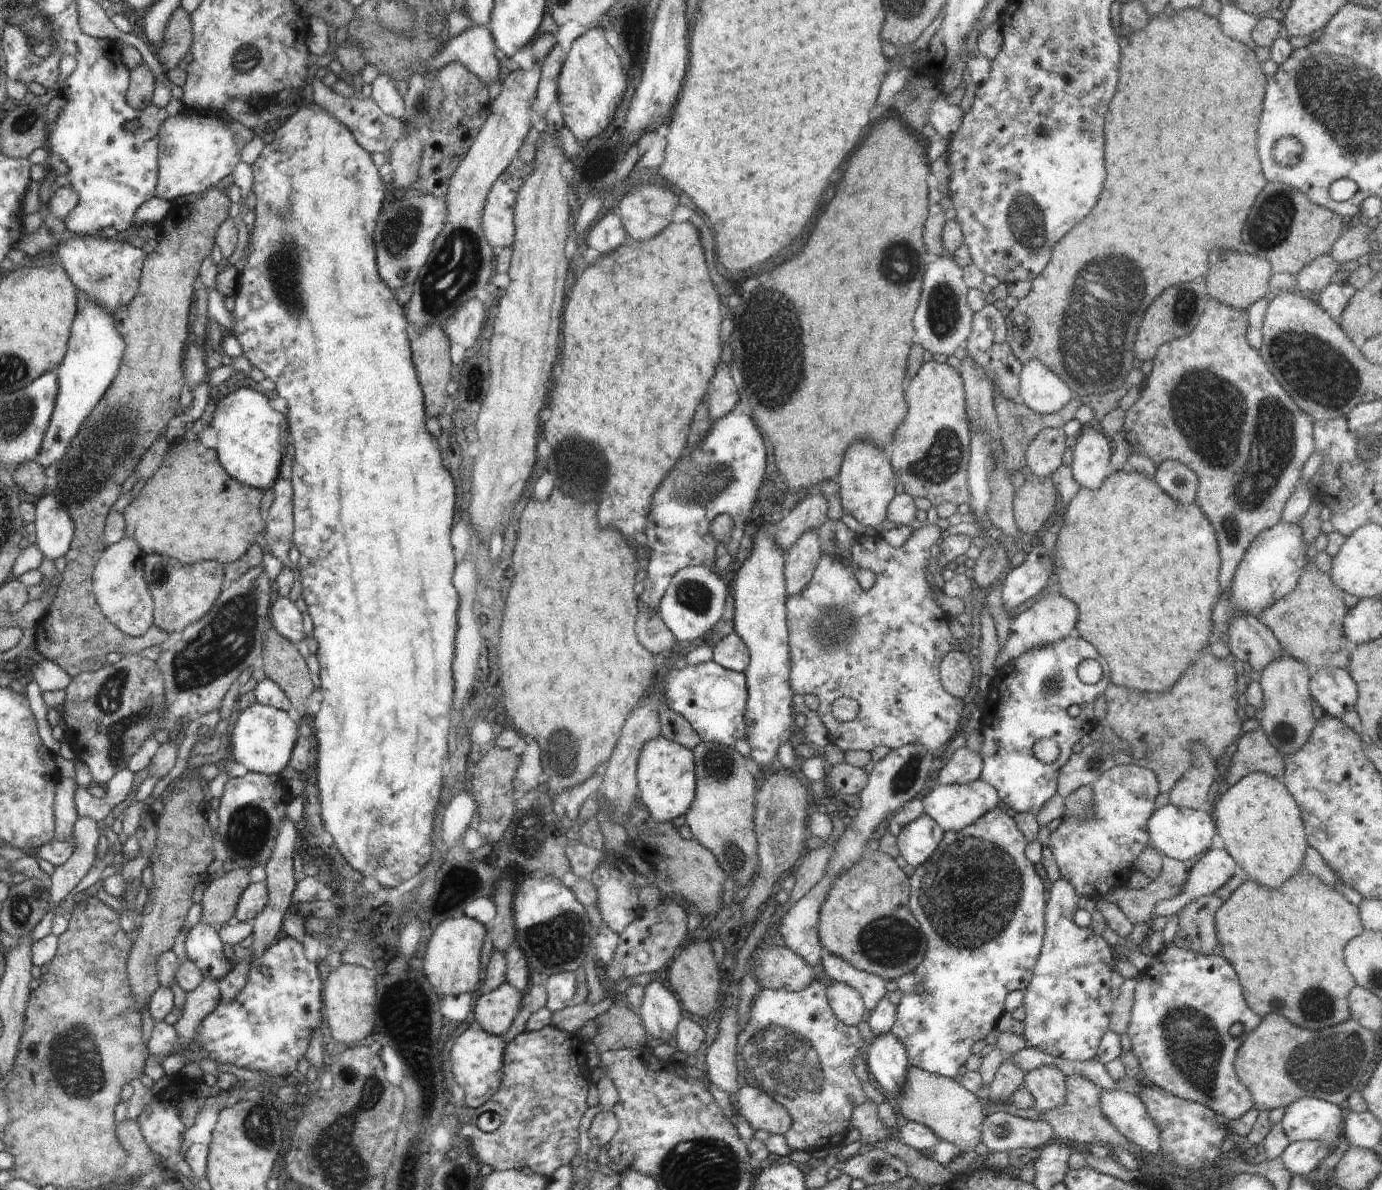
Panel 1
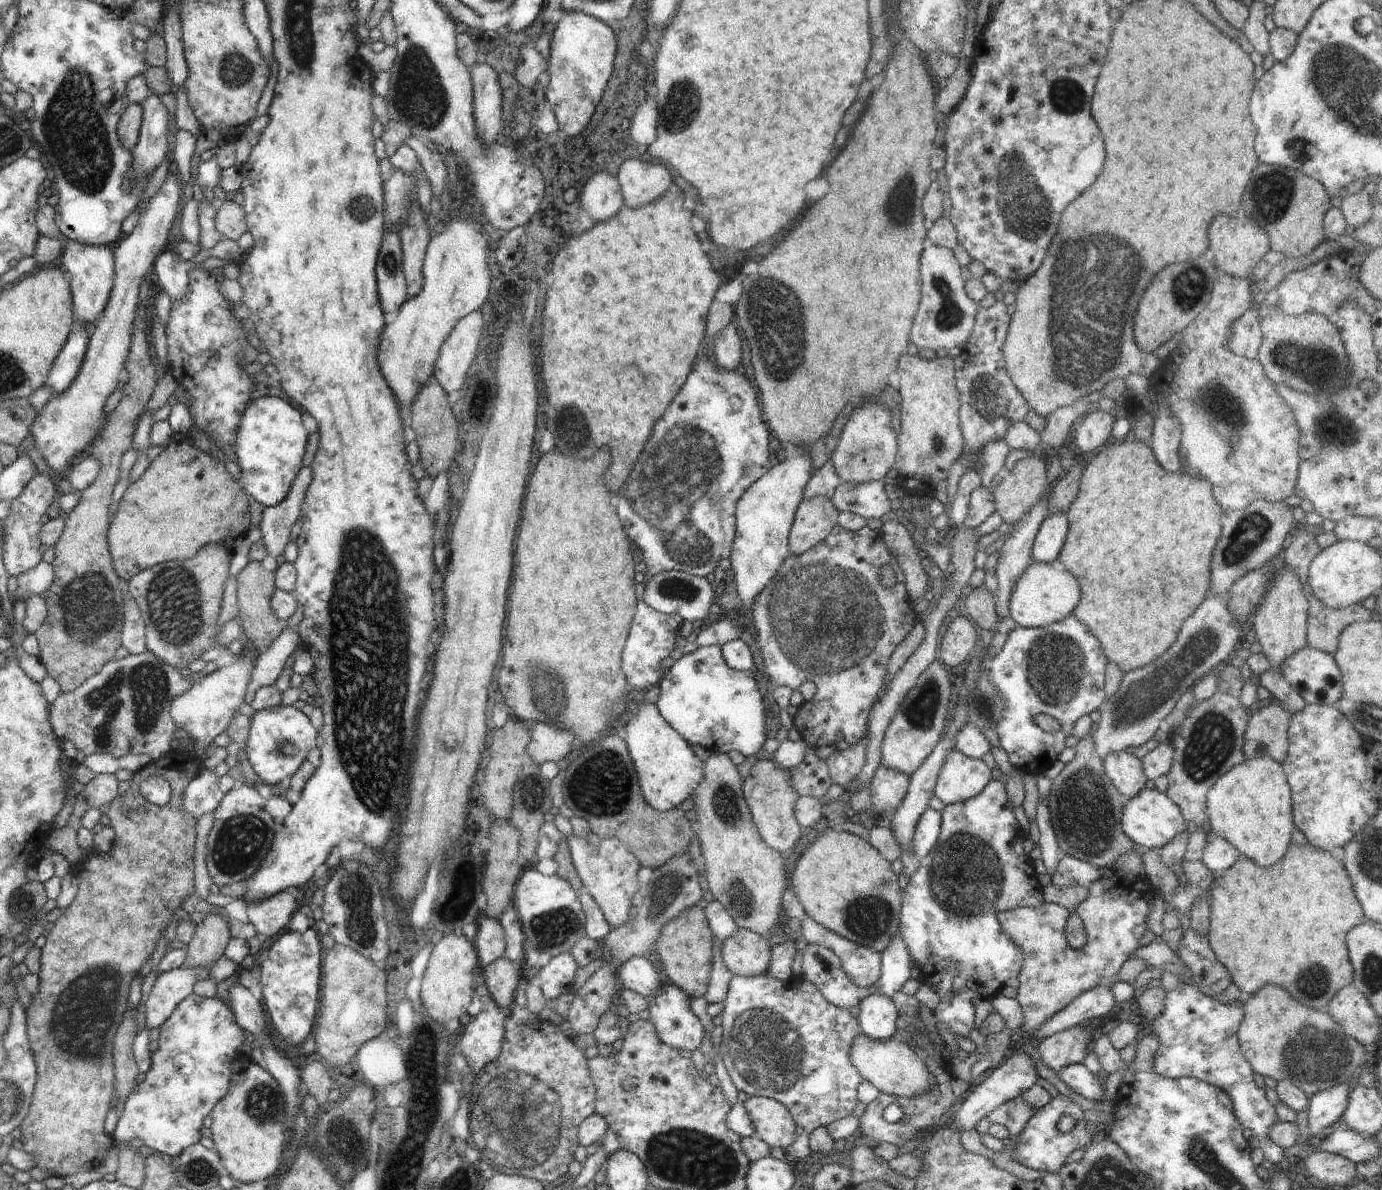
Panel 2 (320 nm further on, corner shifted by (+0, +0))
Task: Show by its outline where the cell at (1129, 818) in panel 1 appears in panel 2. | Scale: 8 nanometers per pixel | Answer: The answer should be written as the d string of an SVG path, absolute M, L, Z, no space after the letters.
M1118 751L1108 753L1102 760L1110 782L1124 798L1130 798L1145 787L1147 778L1141 759L1136 755Z

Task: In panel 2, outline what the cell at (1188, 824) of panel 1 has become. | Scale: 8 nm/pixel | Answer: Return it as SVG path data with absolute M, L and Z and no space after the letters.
M1144 787L1130 798L1124 798L1125 803L1122 811L1121 823L1126 836L1141 847L1162 848L1177 834L1186 831L1186 824L1181 810L1172 802L1167 794L1156 789Z

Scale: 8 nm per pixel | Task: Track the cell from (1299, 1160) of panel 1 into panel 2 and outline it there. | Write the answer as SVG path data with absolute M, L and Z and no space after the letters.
M1350 1082L1336 1083L1328 1087L1328 1090L1314 1093L1309 1097L1308 1131L1312 1136L1320 1134L1324 1128L1342 1118L1349 1103L1352 1086L1353 1083Z

